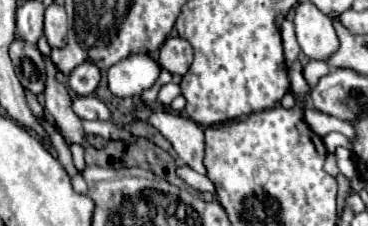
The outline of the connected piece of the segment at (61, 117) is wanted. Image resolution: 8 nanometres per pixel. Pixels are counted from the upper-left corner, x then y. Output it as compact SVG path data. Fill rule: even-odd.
M43 55L45 61L45 109L49 111L49 115L53 117L53 121L61 127L63 135L69 141L81 143L83 137L83 129L81 129L81 121L77 119L77 115L71 111L71 97L69 91L63 83L57 81L55 73L55 65L49 59L49 55Z

